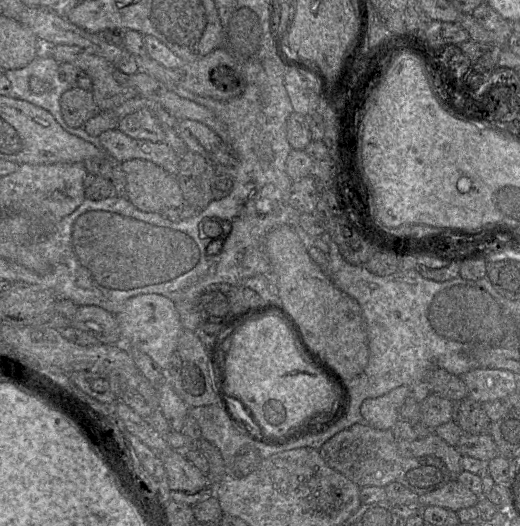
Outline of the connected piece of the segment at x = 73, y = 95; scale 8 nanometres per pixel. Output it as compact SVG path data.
M71 86L61 95L59 103L64 122L74 128L82 127L99 111L92 92L75 86Z

